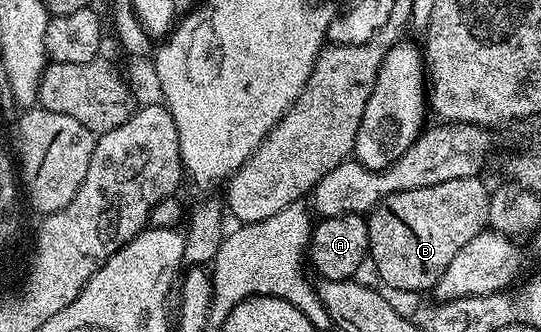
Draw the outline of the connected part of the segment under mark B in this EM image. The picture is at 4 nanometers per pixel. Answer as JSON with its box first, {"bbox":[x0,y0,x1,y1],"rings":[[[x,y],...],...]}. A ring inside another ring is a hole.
{"bbox":[366,176,491,294],"rings":[[[479,176],[453,178],[453,182],[437,182],[437,186],[421,186],[421,190],[401,190],[380,200],[366,217],[369,230],[369,258],[375,263],[380,281],[386,287],[409,290],[420,294],[430,293],[435,283],[449,270],[449,262],[465,242],[477,238],[487,227],[491,193]]]}

